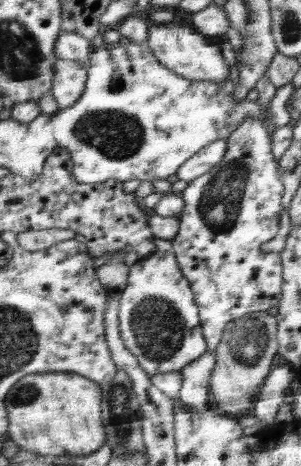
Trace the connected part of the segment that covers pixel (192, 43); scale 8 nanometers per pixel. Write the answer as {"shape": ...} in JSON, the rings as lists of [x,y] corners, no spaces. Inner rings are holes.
{"shape":[[[150,24],[147,36],[147,46],[157,56],[162,65],[174,70],[174,73],[182,74],[186,79],[208,80],[220,82],[224,75],[228,75],[228,65],[220,55],[220,49],[216,45],[210,45],[204,36],[194,33],[188,27],[182,25]]]}

